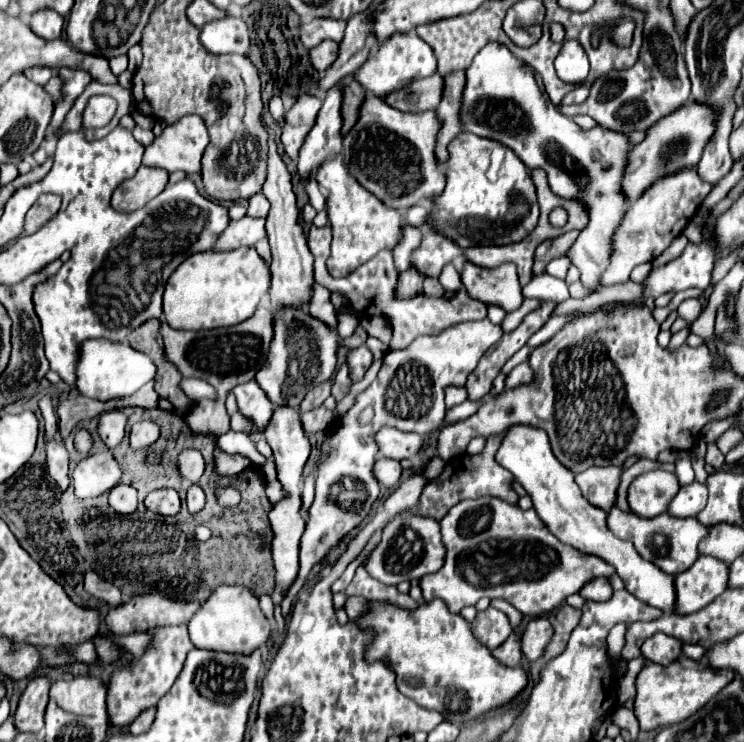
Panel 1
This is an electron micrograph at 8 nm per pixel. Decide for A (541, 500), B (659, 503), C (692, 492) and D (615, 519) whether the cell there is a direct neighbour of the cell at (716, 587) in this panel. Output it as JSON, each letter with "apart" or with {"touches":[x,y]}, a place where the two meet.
{"A":{"touches":[675,594]},"B":"apart","C":"apart","D":{"touches":[687,568]}}

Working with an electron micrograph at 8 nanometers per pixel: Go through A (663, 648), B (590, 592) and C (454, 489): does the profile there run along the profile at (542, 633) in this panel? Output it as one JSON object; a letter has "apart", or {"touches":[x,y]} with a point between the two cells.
{"A":"apart","B":"apart","C":"apart"}

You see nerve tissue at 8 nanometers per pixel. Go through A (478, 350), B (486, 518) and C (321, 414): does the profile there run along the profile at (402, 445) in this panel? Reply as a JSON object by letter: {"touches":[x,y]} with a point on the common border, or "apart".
{"A":{"touches":[399,431]},"B":"apart","C":"apart"}

